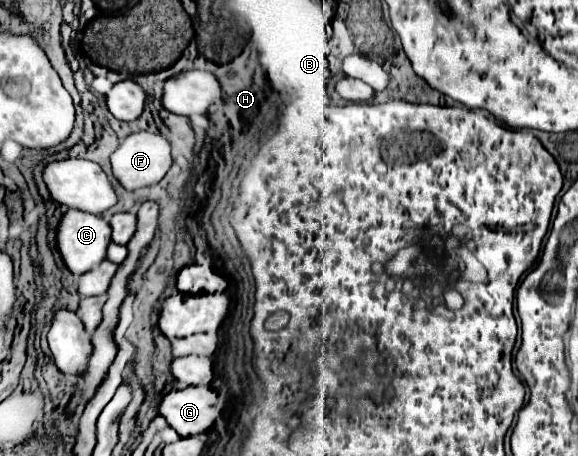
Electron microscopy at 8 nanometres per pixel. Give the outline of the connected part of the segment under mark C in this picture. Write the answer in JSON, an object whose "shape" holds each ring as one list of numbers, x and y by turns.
{"shape":[[69,209,59,225,59,233,57,233,57,247,63,255,65,265,71,269,71,273,75,277,81,277,83,273,91,271,93,267,101,265,107,259,107,247,111,243,111,225,109,221,105,221,99,215,93,213,85,213,79,209]]}

